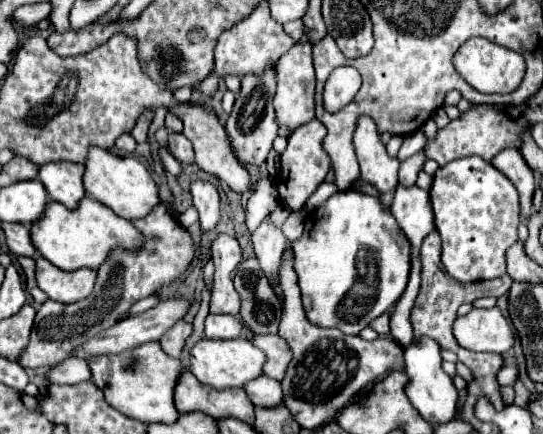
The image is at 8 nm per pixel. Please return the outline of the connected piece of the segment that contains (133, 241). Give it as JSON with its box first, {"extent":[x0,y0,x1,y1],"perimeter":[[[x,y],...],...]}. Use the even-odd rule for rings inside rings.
{"extent":[29,197,143,271],"perimeter":[[[91,197],[81,199],[77,209],[67,209],[61,203],[49,201],[49,207],[45,207],[45,219],[41,219],[41,223],[31,223],[29,233],[37,251],[63,271],[75,271],[81,267],[97,269],[111,247],[121,243],[127,249],[133,250],[143,243],[143,236],[129,221],[121,219],[109,207],[93,201]]]}

